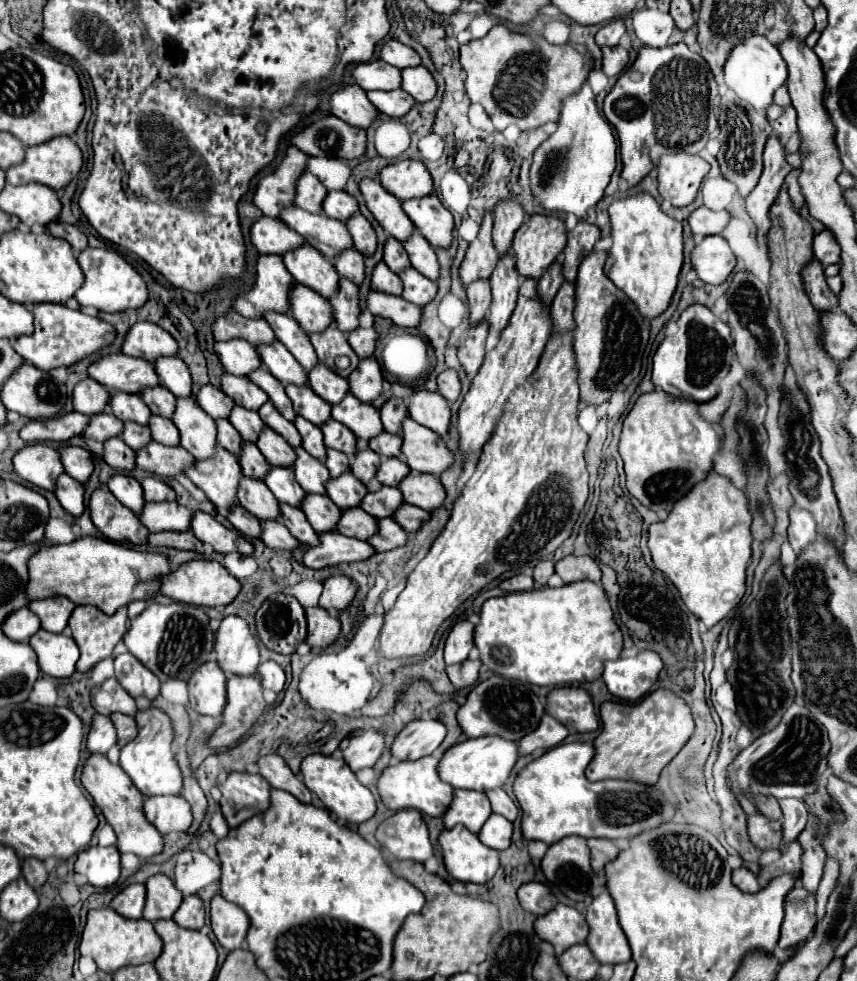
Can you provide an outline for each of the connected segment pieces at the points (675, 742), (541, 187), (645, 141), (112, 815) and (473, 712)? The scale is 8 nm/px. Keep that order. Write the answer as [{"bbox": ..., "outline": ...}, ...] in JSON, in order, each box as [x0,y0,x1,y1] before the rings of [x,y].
[{"bbox":[586,689,694,785],"outline":[[[656,689],[638,703],[602,703],[602,731],[594,739],[596,755],[586,769],[590,781],[624,779],[642,785],[654,785],[660,771],[676,757],[694,731],[694,721],[688,705],[672,691]]]},{"bbox":[530,83,616,219],"outline":[[[588,83],[572,97],[564,101],[558,131],[552,133],[534,153],[534,163],[530,169],[530,187],[534,197],[548,211],[574,213],[586,219],[588,207],[598,203],[604,195],[610,175],[616,167],[616,139],[610,125],[598,113],[594,103],[594,93]]]},{"bbox":[602,43,718,187],"outline":[[[686,43],[662,49],[642,47],[638,59],[624,71],[612,91],[606,95],[602,111],[616,129],[620,141],[622,173],[628,187],[638,185],[664,153],[698,153],[704,149],[710,133],[718,127],[714,115],[716,79],[702,55],[688,49]]]},{"bbox":[80,753,164,859],"outline":[[[90,753],[90,757],[86,759],[86,763],[82,767],[80,783],[88,791],[92,801],[98,805],[98,809],[102,811],[102,815],[106,817],[110,827],[114,829],[114,833],[118,837],[116,847],[120,853],[130,851],[130,853],[138,855],[140,859],[150,859],[152,855],[162,851],[164,841],[162,841],[160,833],[156,833],[156,827],[142,813],[142,799],[144,797],[132,785],[130,777],[124,773],[124,769],[120,765],[110,763],[108,757],[102,753]]]},{"bbox":[458,675,544,741],"outline":[[[492,675],[486,681],[480,681],[470,693],[466,703],[458,709],[458,723],[466,737],[484,737],[498,735],[508,741],[520,741],[524,735],[532,733],[544,715],[544,707],[538,701],[538,695],[530,689],[530,685],[506,679],[500,675]]]}]

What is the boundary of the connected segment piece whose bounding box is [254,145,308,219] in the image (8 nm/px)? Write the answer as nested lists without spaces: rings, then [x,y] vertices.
[[[292,145],[288,147],[286,157],[278,169],[260,179],[254,203],[266,217],[278,219],[284,209],[294,205],[296,181],[306,171],[306,161],[308,155]]]

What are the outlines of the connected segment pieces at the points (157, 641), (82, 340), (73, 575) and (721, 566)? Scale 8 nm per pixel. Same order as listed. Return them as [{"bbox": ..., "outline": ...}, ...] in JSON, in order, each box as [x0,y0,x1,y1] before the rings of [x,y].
[{"bbox":[124,603,214,681],"outline":[[[152,603],[138,617],[132,619],[128,633],[124,635],[124,645],[160,681],[166,679],[186,681],[196,667],[208,661],[208,655],[214,649],[214,633],[210,631],[208,617],[200,607],[182,603],[170,603],[170,605]]]},{"bbox":[14,303,116,371],"outline":[[[38,303],[32,307],[32,313],[34,313],[36,331],[28,337],[20,337],[14,343],[14,349],[26,359],[26,363],[42,371],[50,371],[56,367],[72,367],[74,363],[86,359],[88,355],[108,347],[116,339],[116,329],[110,323],[98,317],[90,317],[82,311],[68,309],[64,305]]]},{"bbox":[26,537,170,615],"outline":[[[80,537],[68,545],[42,547],[28,559],[26,595],[28,603],[46,597],[68,597],[74,605],[92,605],[112,615],[130,601],[158,595],[158,575],[166,573],[170,573],[170,561],[164,555],[138,551],[100,537]]]},{"bbox":[648,469,752,627],"outline":[[[712,469],[696,489],[676,501],[666,521],[648,527],[648,547],[656,569],[666,573],[684,605],[706,627],[722,621],[746,591],[746,565],[752,553],[750,523],[746,493]]]}]

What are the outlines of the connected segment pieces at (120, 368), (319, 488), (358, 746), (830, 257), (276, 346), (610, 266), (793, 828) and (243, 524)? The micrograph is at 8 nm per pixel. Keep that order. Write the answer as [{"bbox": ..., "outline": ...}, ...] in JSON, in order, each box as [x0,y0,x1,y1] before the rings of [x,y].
[{"bbox":[88,353,160,393],"outline":[[[124,353],[106,355],[100,361],[92,363],[88,369],[90,377],[96,379],[106,389],[116,389],[124,393],[142,393],[160,385],[160,377],[152,363]]]},{"bbox":[294,449,330,495],"outline":[[[294,449],[296,451],[296,463],[294,463],[294,475],[296,481],[302,485],[306,493],[318,493],[326,495],[326,483],[330,479],[330,473],[322,461],[316,461],[314,457],[308,457],[304,449]]]},{"bbox":[340,729,384,771],"outline":[[[356,729],[342,739],[340,751],[352,771],[374,767],[384,751],[384,737],[376,729]]]},{"bbox":[814,229,840,265],"outline":[[[824,229],[820,235],[814,237],[814,257],[820,257],[822,265],[832,265],[840,261],[840,245],[836,243],[836,237],[832,235],[832,231]]]},{"bbox":[258,341,308,385],"outline":[[[274,341],[272,345],[258,347],[262,363],[270,369],[270,373],[284,385],[306,385],[308,375],[304,367],[292,357],[292,353],[280,343]]]},{"bbox":[606,193,684,319],"outline":[[[648,193],[618,199],[610,207],[614,245],[606,261],[606,275],[628,295],[646,319],[662,315],[676,291],[678,275],[684,263],[682,225],[664,215],[656,199]]]},{"bbox":[778,799,808,845],"outline":[[[778,799],[778,803],[780,803],[782,813],[784,813],[784,845],[788,845],[806,827],[806,823],[808,823],[808,811],[806,811],[806,803],[804,801]]]},{"bbox":[228,505,262,539],"outline":[[[240,505],[234,507],[234,509],[230,511],[228,519],[230,519],[230,523],[232,523],[242,535],[246,535],[246,537],[254,537],[254,539],[258,539],[260,533],[262,533],[260,519],[254,517],[252,513],[248,513],[248,511],[246,511],[244,507],[240,507]]]}]

